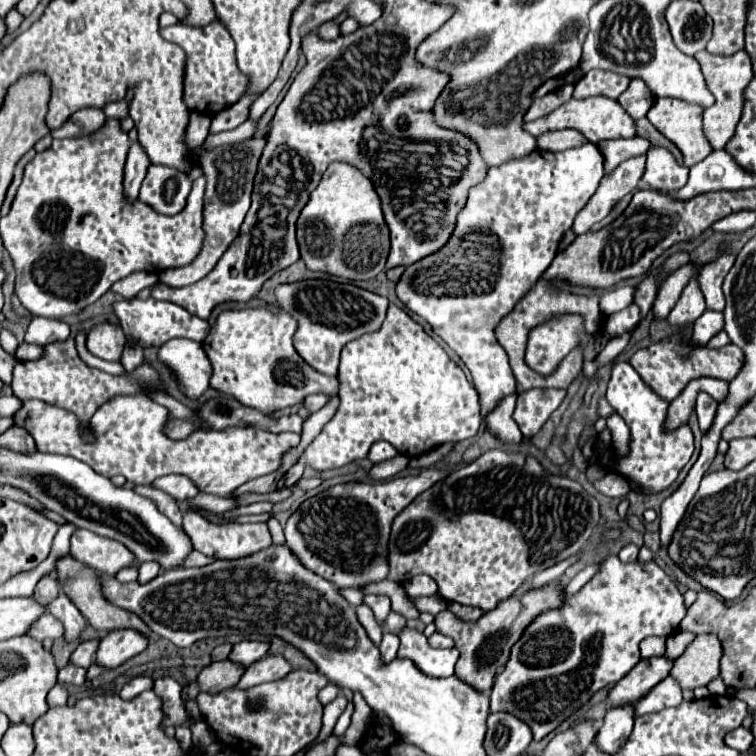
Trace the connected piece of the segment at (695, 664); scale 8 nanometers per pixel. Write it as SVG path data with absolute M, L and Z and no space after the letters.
M696 635L688 649L674 661L670 677L676 679L682 689L708 685L714 677L718 677L720 657L722 645L716 635Z

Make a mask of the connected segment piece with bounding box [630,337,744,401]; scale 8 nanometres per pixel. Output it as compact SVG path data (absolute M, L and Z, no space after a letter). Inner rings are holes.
M678 337L664 339L656 345L650 345L648 349L640 349L630 357L630 365L638 371L638 375L644 379L646 385L650 385L660 397L666 397L668 401L676 399L678 393L688 385L690 379L696 377L716 377L722 381L732 381L744 365L744 353L736 345L726 345L722 349L692 349L684 353L684 345L678 343Z

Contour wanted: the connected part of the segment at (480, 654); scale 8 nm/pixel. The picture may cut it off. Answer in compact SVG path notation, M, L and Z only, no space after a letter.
M548 585L548 587L542 587L542 589L528 591L524 595L508 597L506 601L502 601L502 605L498 605L496 609L484 613L474 623L464 623L460 619L456 619L448 609L440 611L434 617L434 625L436 625L438 633L442 633L446 637L452 637L456 647L460 649L460 659L456 663L456 673L454 675L460 677L462 681L466 681L476 691L490 689L492 683L494 683L494 677L498 673L498 667L502 667L508 661L510 649L518 641L518 637L522 635L526 625L538 613L542 613L542 609L558 607L558 605L562 605L562 601L564 601L562 585Z

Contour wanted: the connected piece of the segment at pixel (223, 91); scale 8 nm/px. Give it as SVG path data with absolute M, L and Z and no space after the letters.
M180 23L172 27L162 27L160 35L166 41L180 45L186 51L186 105L188 109L198 109L198 113L214 115L230 105L234 105L246 91L246 77L236 67L234 39L220 25L206 25L206 29L186 29Z

